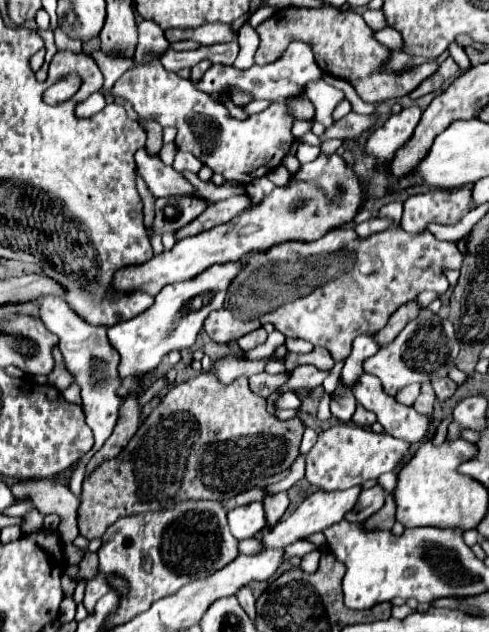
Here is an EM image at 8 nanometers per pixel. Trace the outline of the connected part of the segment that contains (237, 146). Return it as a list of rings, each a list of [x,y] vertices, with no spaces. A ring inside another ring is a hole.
[[[139,21],[137,31],[139,43],[135,59],[143,65],[125,71],[117,79],[111,89],[113,97],[125,97],[141,119],[157,121],[161,127],[175,127],[177,149],[193,153],[203,165],[223,175],[227,181],[247,185],[251,179],[263,177],[269,169],[281,165],[293,145],[291,125],[295,121],[285,103],[273,103],[269,109],[255,113],[245,121],[237,121],[229,117],[229,111],[217,99],[197,91],[191,81],[177,77],[159,63],[159,55],[169,47],[159,25],[153,25],[153,21]]]

